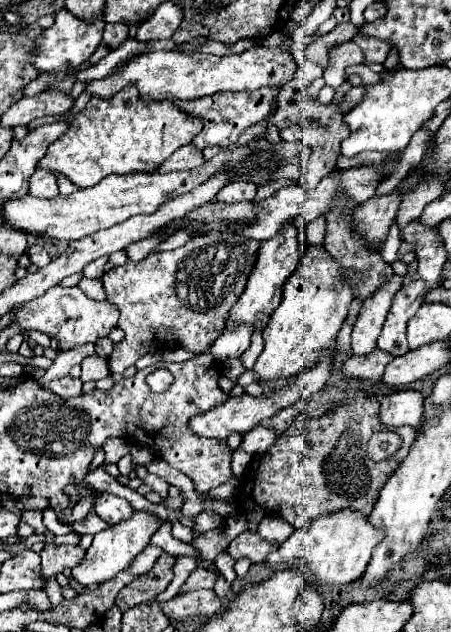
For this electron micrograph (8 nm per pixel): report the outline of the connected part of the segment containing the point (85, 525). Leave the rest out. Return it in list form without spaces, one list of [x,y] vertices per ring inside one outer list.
[[[89,512],[83,520],[71,522],[71,528],[75,530],[75,534],[83,536],[83,534],[97,534],[101,530],[105,530],[105,526],[109,526],[107,522],[103,522],[95,512]]]

